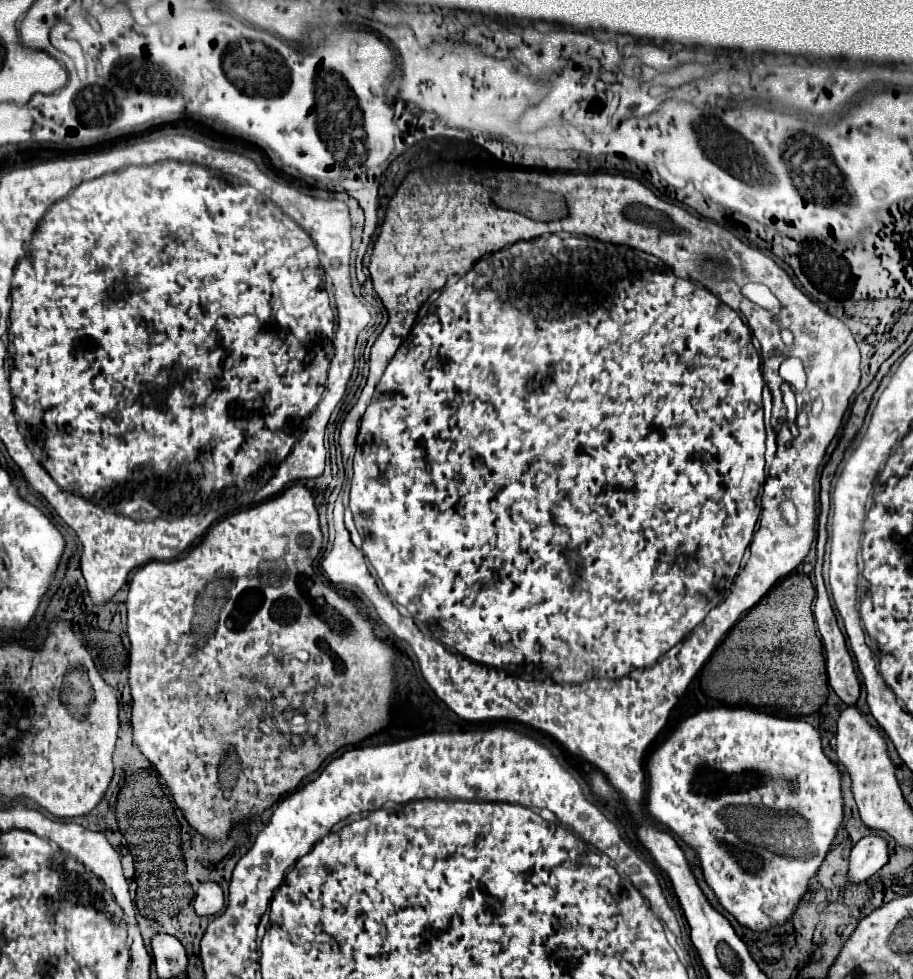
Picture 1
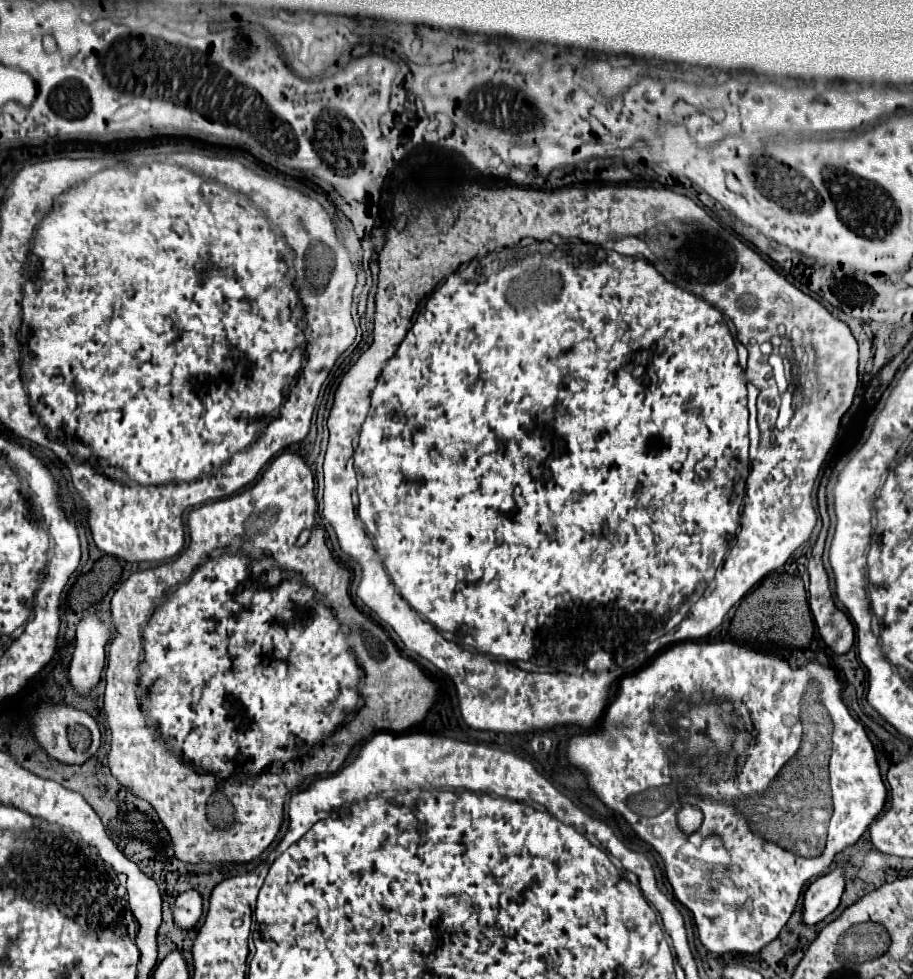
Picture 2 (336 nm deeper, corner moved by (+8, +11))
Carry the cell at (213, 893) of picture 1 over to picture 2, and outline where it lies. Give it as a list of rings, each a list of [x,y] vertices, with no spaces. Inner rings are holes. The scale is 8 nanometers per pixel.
[[[185,891],[175,899],[173,921],[179,929],[193,929],[203,915],[203,899],[197,891]]]

